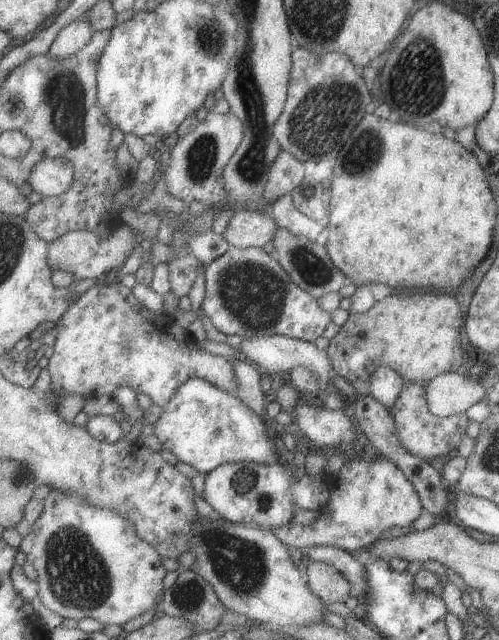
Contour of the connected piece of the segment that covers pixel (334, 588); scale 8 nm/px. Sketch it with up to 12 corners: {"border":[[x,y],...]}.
{"border":[[310,561],[307,581],[327,604],[346,603],[351,583],[337,568]]}

